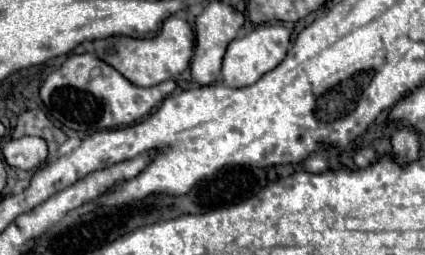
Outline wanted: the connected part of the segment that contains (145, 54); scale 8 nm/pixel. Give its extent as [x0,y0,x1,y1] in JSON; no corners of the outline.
[93,17,195,87]

